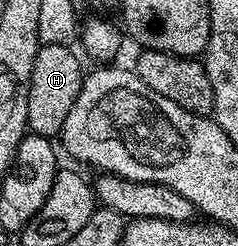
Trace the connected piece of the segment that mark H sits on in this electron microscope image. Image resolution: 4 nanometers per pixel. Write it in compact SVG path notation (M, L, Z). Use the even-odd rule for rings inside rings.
M41 44L35 54L26 106L28 129L34 134L53 138L62 133L65 118L69 116L85 77L85 70L79 62L80 55L73 51L71 46Z

